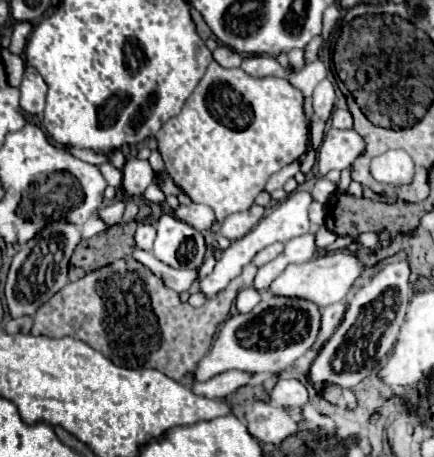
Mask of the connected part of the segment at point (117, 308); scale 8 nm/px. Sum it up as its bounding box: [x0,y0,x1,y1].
[34,258,256,380]

